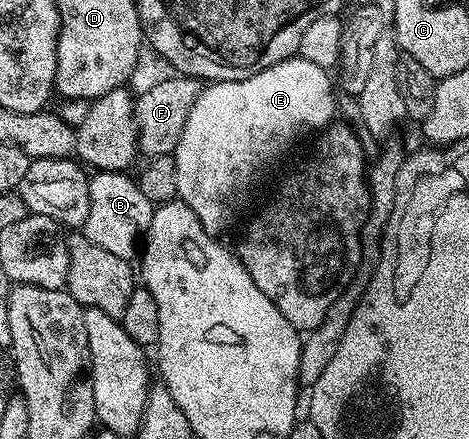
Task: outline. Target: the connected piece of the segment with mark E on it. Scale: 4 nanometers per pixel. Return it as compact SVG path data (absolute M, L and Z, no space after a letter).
M298 56L281 60L273 64L273 68L265 68L248 78L204 85L189 112L189 120L185 120L181 140L173 155L177 164L178 201L193 208L207 234L219 236L230 224L235 214L235 201L250 184L251 177L274 158L281 157L302 134L310 130L319 132L332 125L334 118L331 117L336 114L337 90L332 75L325 68L317 68L317 64Z

